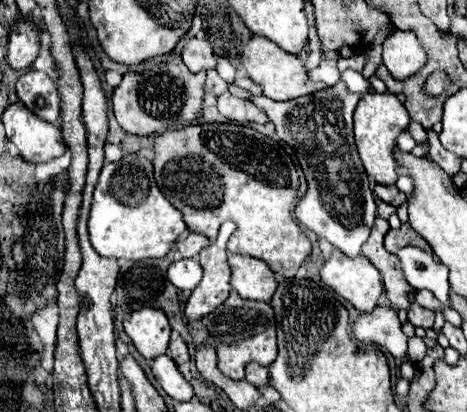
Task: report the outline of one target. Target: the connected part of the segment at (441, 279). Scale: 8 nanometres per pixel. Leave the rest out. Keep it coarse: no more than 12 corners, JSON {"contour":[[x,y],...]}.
{"contour":[[418,247],[398,253],[406,281],[450,307],[448,267]]}

